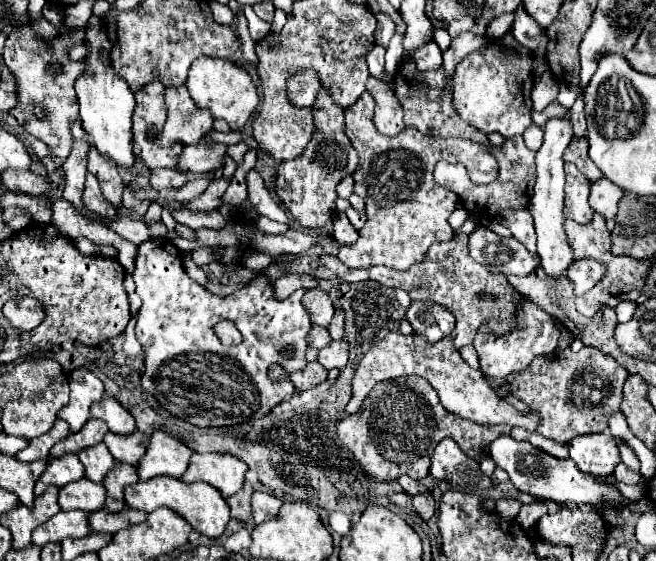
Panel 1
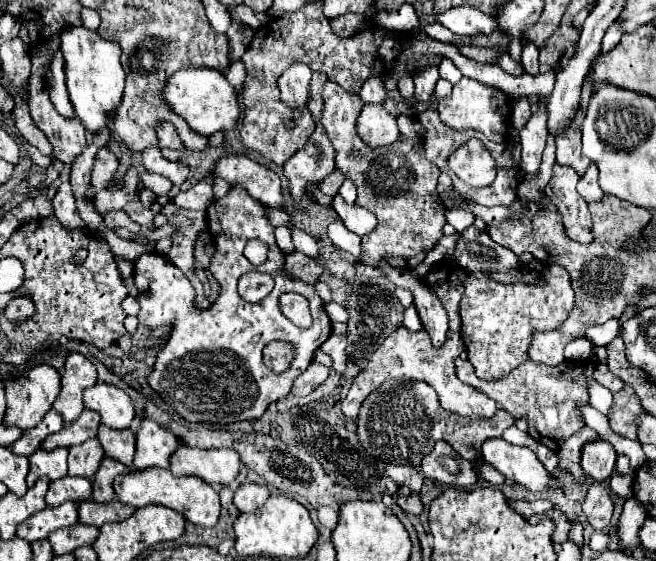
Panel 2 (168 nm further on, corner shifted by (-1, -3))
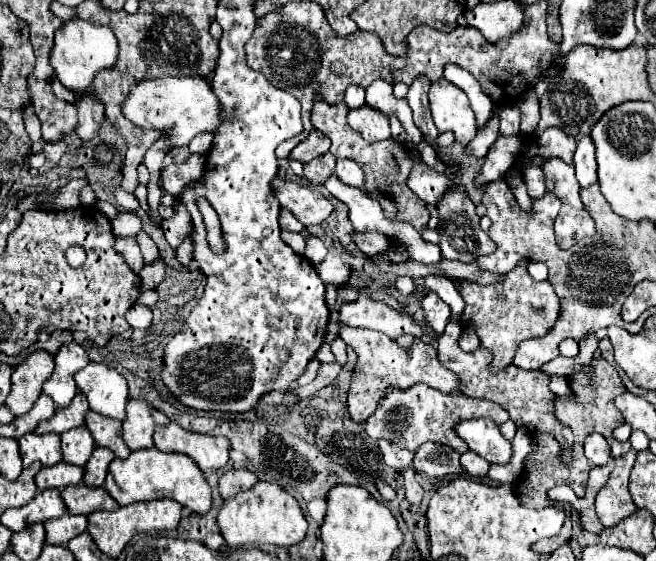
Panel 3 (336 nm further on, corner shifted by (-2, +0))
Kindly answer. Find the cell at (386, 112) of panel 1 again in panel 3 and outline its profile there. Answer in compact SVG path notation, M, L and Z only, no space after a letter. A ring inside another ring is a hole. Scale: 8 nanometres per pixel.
M363 105L359 109L351 109L349 115L347 115L347 121L369 143L383 141L383 139L391 137L387 115L381 113L381 111L375 111L367 105Z

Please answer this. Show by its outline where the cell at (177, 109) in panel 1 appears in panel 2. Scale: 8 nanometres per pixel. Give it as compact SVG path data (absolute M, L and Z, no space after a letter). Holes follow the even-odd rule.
M160 122L156 128L156 136L158 136L160 148L172 148L172 150L182 148L182 140L178 138L178 132L170 122Z

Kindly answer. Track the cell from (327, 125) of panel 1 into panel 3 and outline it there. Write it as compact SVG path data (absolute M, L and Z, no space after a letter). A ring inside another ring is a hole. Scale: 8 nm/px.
M311 131L307 135L307 139L303 139L293 151L291 151L291 157L301 161L301 163L307 163L323 153L329 151L329 145L331 141L327 141L327 137L321 133L321 131Z

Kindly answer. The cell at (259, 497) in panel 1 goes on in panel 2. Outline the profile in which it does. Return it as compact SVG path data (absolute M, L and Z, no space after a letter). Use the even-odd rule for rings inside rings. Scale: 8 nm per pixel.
M242 484L240 490L234 494L234 504L240 512L254 512L258 506L264 506L270 498L270 492L266 486L258 484Z

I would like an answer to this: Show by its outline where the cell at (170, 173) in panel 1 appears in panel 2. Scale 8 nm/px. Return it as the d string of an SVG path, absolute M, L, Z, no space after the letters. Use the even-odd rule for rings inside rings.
M144 172L144 174L140 176L140 180L142 180L142 184L144 184L148 190L152 190L154 194L168 194L168 192L172 190L172 182L170 182L168 178L160 176L160 174Z

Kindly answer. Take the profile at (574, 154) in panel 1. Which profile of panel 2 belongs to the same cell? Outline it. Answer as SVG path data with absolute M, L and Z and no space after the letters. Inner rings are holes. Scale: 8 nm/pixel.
M572 122L564 136L556 136L556 162L572 166L580 176L588 170L590 158L582 154L582 132L576 122Z

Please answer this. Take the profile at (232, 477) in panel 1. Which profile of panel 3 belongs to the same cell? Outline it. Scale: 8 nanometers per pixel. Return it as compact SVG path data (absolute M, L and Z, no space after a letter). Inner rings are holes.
M177 423L157 427L153 433L153 443L161 451L179 451L189 455L201 471L221 469L229 461L229 439L223 435L205 435L187 431Z

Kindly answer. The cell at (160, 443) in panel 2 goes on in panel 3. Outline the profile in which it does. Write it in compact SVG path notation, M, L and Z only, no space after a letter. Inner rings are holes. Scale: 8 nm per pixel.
M129 399L127 417L123 421L125 445L129 445L131 451L153 447L153 431L163 423L169 423L169 419L161 411L145 401Z

